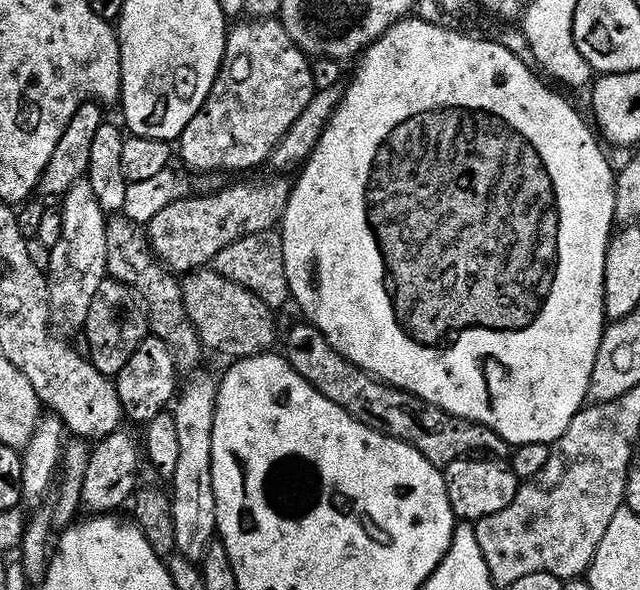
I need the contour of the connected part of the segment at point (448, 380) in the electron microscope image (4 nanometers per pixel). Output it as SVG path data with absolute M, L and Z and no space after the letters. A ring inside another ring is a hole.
M406 19L397 25L392 25L376 43L370 45L360 58L361 70L353 81L349 93L344 94L340 105L333 111L333 117L325 128L325 133L319 139L315 151L310 155L300 170L301 178L296 178L293 194L289 200L289 206L285 212L285 220L279 226L281 242L283 243L283 263L287 271L287 283L292 300L306 313L308 324L316 327L326 339L329 346L345 357L355 367L359 367L362 373L368 373L387 385L393 385L396 389L402 389L441 409L442 414L450 413L461 417L467 423L473 421L485 429L494 429L498 438L512 447L523 445L548 445L552 446L566 433L575 419L575 415L586 408L589 401L589 388L591 387L591 375L597 369L597 356L601 350L601 341L605 338L607 318L605 315L605 268L609 255L609 243L615 233L615 207L617 206L617 187L615 184L615 172L609 166L605 153L601 150L602 142L595 136L594 130L585 126L585 121L573 110L569 101L564 101L557 93L552 93L535 74L529 70L530 66L520 61L507 47L501 45L500 40L480 41L477 37L468 37L465 33L456 33L453 29L444 29L441 25L432 25L429 21L413 21Z

